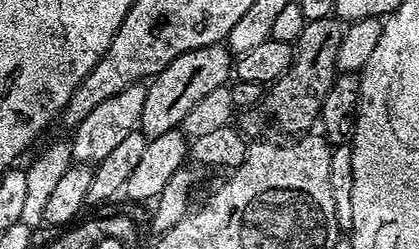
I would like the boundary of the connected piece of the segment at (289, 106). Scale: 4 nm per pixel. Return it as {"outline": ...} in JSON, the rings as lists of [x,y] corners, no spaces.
{"outline":[[[336,17],[328,19],[311,19],[304,24],[302,31],[299,33],[295,46],[293,48],[293,60],[283,77],[279,77],[274,83],[268,84],[264,92],[264,98],[259,104],[259,111],[269,115],[269,119],[281,131],[286,131],[286,136],[297,137],[302,133],[308,132],[309,127],[318,122],[321,114],[321,106],[327,97],[327,89],[331,89],[333,80],[338,74],[337,53],[339,51],[339,41],[343,30],[342,20]]]}

